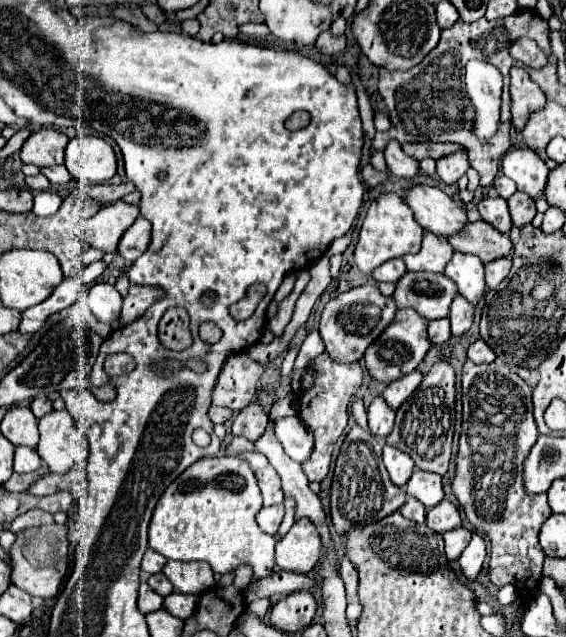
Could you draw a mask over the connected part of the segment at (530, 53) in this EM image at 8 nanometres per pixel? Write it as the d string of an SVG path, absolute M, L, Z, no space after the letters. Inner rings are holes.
M528 38L514 42L510 48L510 54L514 60L524 62L530 68L542 68L546 64L546 56L542 54L542 50Z

